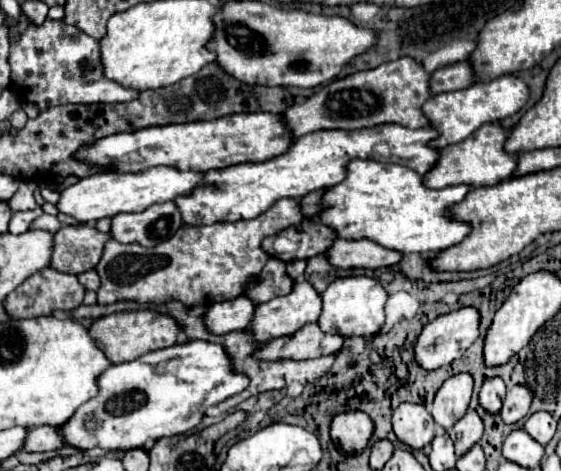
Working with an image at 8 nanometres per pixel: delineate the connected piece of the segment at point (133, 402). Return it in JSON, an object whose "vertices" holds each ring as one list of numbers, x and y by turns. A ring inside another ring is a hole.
{"vertices":[[187,341,151,351,135,361,109,365,99,377,99,393,83,403,73,417,59,427,67,445,75,449,139,449,145,441,173,437,193,429,205,409,247,389,249,377,237,375,221,345]]}

